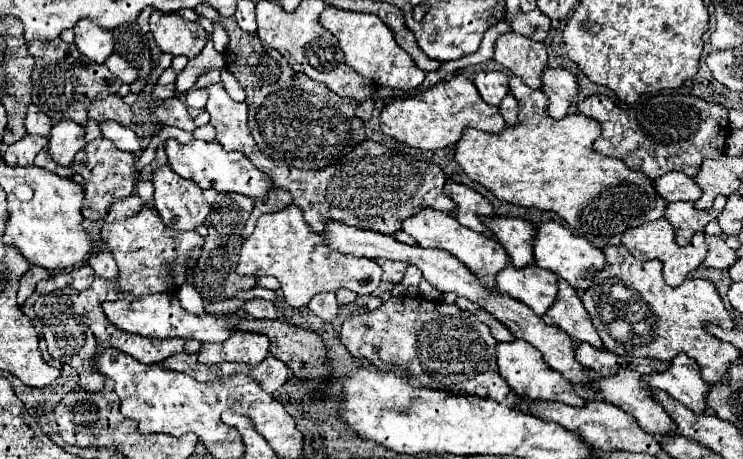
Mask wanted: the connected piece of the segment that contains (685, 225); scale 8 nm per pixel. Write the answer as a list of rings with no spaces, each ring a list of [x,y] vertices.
[[[718,195],[711,209],[707,209],[707,211],[695,209],[691,201],[669,203],[665,207],[663,217],[667,217],[667,221],[673,225],[677,245],[687,245],[697,231],[703,231],[709,221],[717,219],[719,213],[724,209],[726,201],[727,198],[725,196]]]

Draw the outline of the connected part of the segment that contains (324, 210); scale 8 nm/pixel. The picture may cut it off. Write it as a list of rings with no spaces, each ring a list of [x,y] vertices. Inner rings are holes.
[[[367,139],[357,143],[349,157],[343,157],[343,163],[333,163],[319,171],[281,165],[271,181],[273,187],[283,187],[293,195],[295,205],[303,209],[307,223],[319,235],[325,233],[327,221],[339,221],[343,225],[395,235],[401,231],[401,221],[417,215],[423,207],[445,213],[455,211],[455,203],[443,193],[447,179],[437,165],[417,161],[387,145]]]

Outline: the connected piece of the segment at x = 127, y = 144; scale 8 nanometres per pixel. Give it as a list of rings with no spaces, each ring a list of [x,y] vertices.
[[[99,119],[99,127],[103,131],[103,137],[113,141],[119,149],[131,151],[135,155],[141,153],[141,149],[139,149],[141,139],[129,127],[123,127],[123,125],[115,123],[115,121],[105,121],[105,119]]]

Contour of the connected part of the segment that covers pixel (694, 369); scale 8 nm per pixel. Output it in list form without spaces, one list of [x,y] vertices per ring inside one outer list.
[[[683,353],[677,355],[677,359],[667,371],[657,375],[643,375],[643,385],[667,391],[673,399],[681,401],[697,415],[707,411],[705,397],[711,387],[701,379],[699,365]]]

